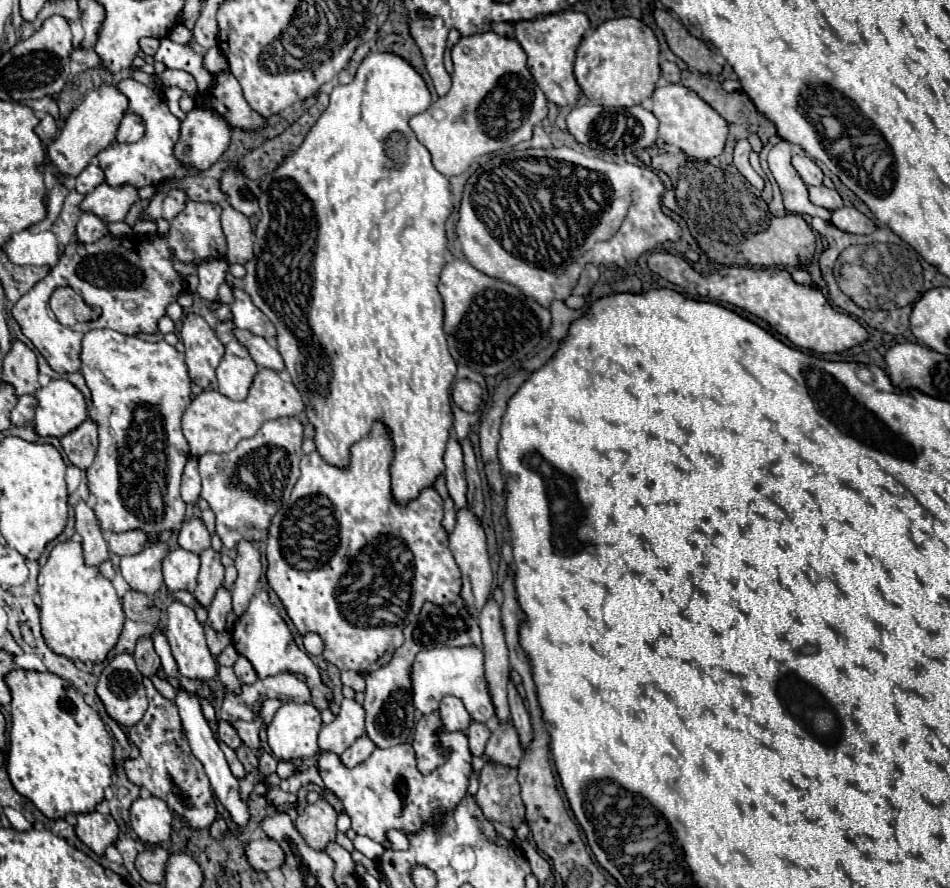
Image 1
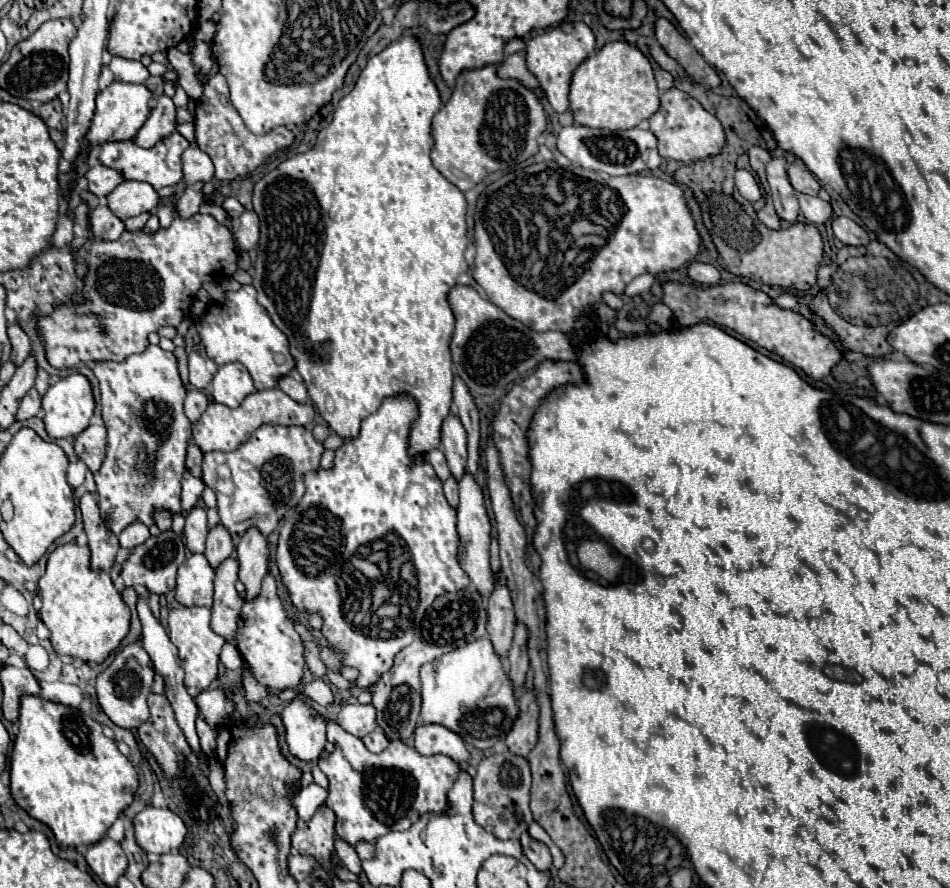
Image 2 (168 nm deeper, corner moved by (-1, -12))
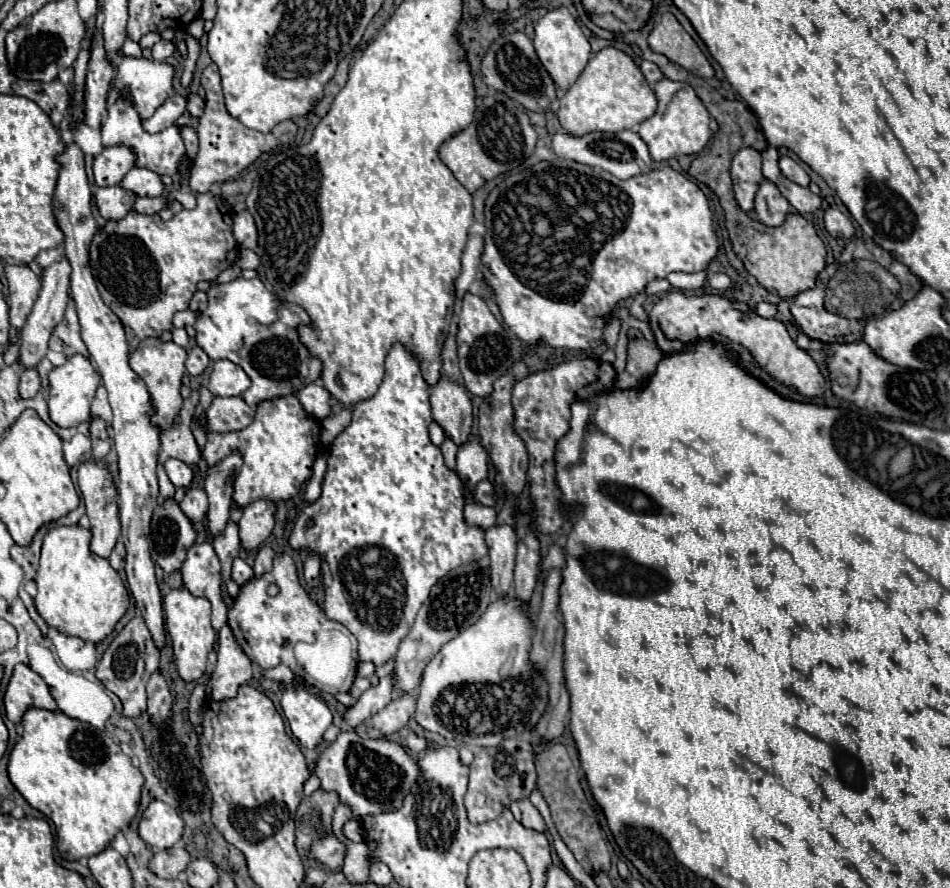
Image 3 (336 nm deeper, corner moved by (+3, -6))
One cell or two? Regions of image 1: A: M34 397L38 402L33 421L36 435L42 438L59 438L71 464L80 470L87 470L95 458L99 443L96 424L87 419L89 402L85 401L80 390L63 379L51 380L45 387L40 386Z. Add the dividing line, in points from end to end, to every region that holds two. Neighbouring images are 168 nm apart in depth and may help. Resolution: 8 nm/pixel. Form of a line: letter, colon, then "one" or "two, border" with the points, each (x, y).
A: two, border (86, 418), (82, 423), (59, 438)

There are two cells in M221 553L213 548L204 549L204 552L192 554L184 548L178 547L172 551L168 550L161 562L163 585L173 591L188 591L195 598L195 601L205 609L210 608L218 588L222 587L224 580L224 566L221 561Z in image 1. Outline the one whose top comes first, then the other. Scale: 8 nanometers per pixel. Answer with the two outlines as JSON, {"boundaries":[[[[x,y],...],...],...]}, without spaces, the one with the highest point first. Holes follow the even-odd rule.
{"boundaries":[[[[184,548],[168,550],[161,562],[163,585],[173,591],[193,592],[200,568],[200,558]]],[[[213,548],[204,549],[199,554],[200,568],[195,590],[191,592],[195,601],[205,609],[210,608],[218,588],[222,587],[224,580],[224,566],[221,561],[221,553]]]]}

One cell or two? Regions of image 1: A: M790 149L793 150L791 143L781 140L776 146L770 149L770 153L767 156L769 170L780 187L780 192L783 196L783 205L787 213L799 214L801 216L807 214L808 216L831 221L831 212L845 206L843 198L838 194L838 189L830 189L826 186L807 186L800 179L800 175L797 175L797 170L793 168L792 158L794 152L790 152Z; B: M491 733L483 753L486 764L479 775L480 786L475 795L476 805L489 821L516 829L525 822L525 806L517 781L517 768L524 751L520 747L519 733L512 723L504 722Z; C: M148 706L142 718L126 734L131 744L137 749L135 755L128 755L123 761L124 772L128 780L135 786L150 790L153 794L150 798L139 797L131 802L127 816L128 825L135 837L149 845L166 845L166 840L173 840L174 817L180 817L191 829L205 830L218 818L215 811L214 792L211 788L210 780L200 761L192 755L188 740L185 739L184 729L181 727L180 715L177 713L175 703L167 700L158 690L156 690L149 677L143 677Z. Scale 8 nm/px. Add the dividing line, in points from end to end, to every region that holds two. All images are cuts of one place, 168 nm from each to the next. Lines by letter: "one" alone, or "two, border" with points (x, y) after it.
A: two, border (807, 186), (808, 198), (814, 204), (825, 207), (830, 212)
B: two, border (486, 762), (505, 764), (516, 769)
C: two, border (152, 795), (159, 797), (174, 816)

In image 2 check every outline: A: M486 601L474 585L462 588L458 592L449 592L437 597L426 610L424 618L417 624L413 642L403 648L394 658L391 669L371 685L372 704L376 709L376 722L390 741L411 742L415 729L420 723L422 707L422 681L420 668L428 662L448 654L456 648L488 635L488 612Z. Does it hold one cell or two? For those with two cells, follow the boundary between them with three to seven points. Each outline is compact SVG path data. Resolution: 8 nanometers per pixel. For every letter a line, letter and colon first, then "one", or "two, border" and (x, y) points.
A: one

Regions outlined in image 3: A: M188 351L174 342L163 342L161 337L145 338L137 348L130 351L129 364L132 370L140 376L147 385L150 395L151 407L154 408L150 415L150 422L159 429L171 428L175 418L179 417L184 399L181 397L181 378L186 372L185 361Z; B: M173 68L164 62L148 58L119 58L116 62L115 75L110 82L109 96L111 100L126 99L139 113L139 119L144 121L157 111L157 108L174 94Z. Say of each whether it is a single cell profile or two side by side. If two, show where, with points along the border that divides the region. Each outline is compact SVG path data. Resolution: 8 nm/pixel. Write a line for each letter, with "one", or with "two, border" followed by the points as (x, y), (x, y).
A: one
B: one

